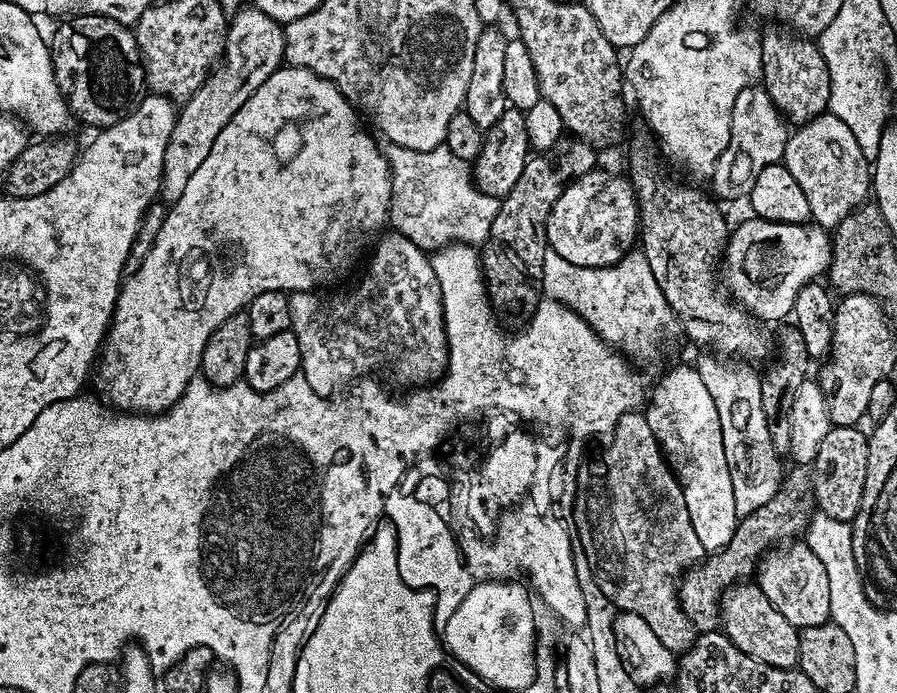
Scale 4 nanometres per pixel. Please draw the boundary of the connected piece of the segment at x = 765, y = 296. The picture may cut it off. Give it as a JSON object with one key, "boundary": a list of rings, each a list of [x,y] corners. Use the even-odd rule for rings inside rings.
{"boundary":[[[749,219],[731,229],[724,246],[723,287],[757,321],[789,319],[798,290],[828,271],[832,261],[831,235],[819,226],[813,227],[813,232],[802,232],[806,230],[782,221]]]}

